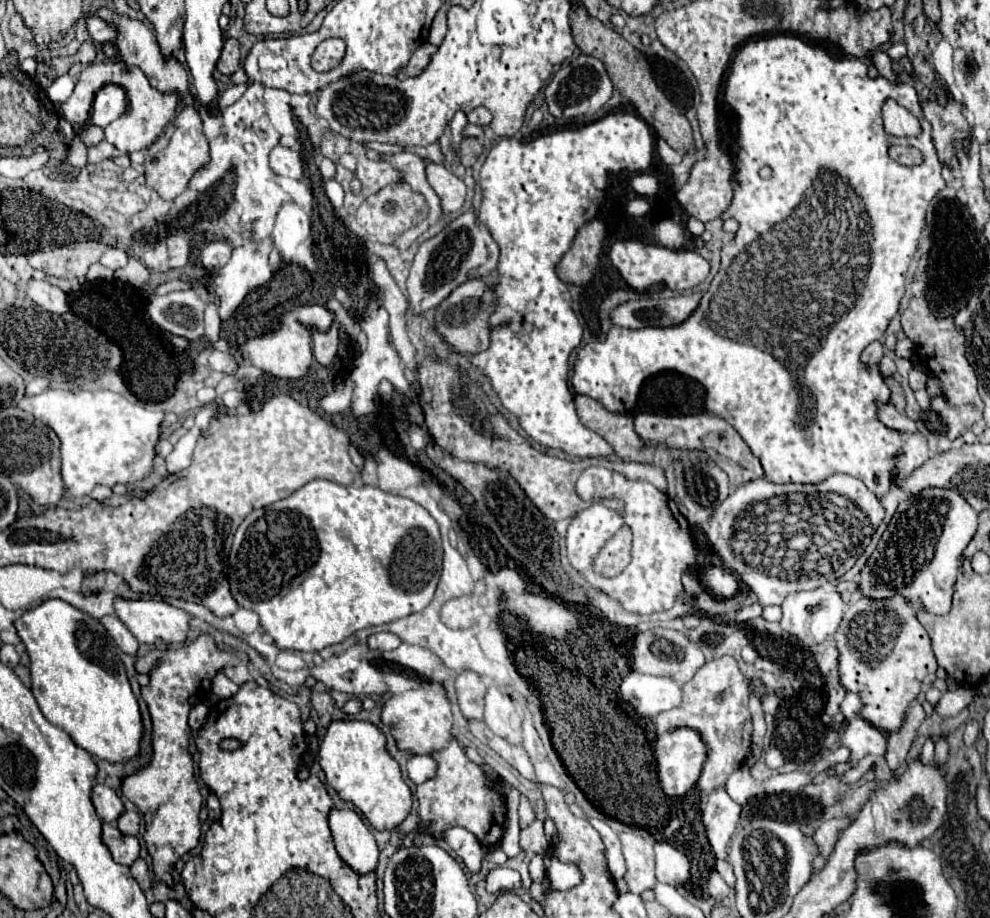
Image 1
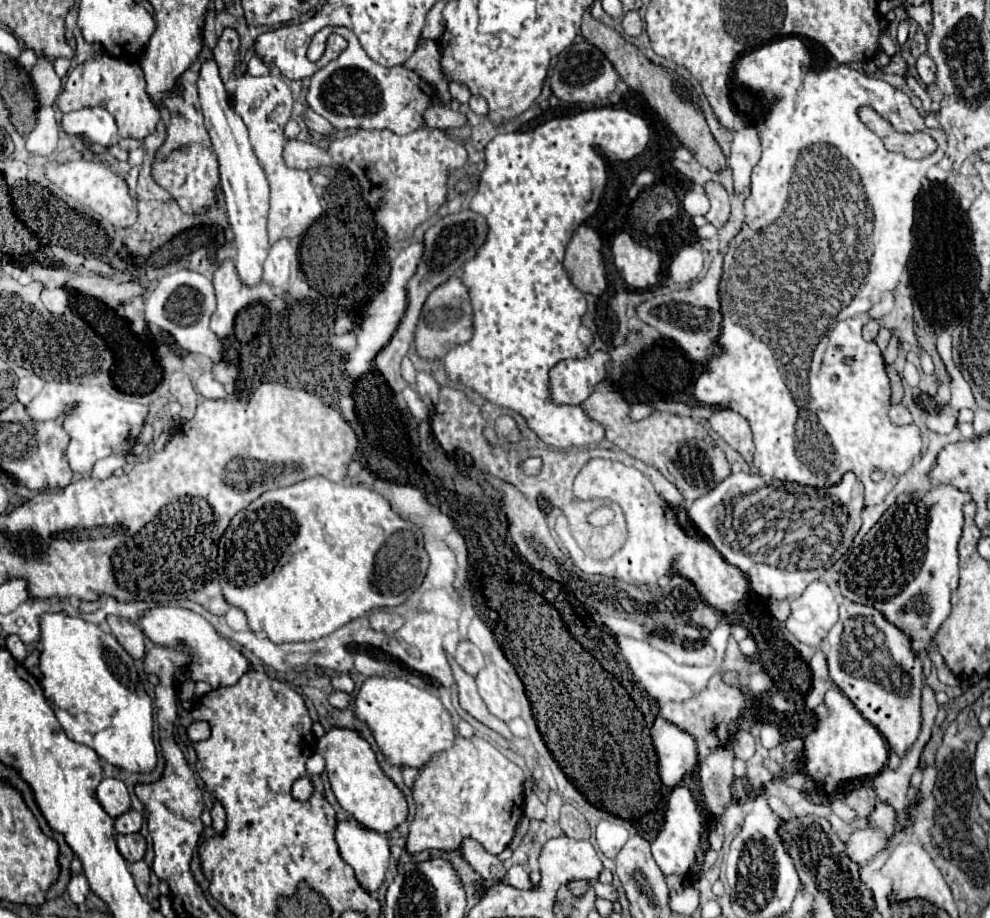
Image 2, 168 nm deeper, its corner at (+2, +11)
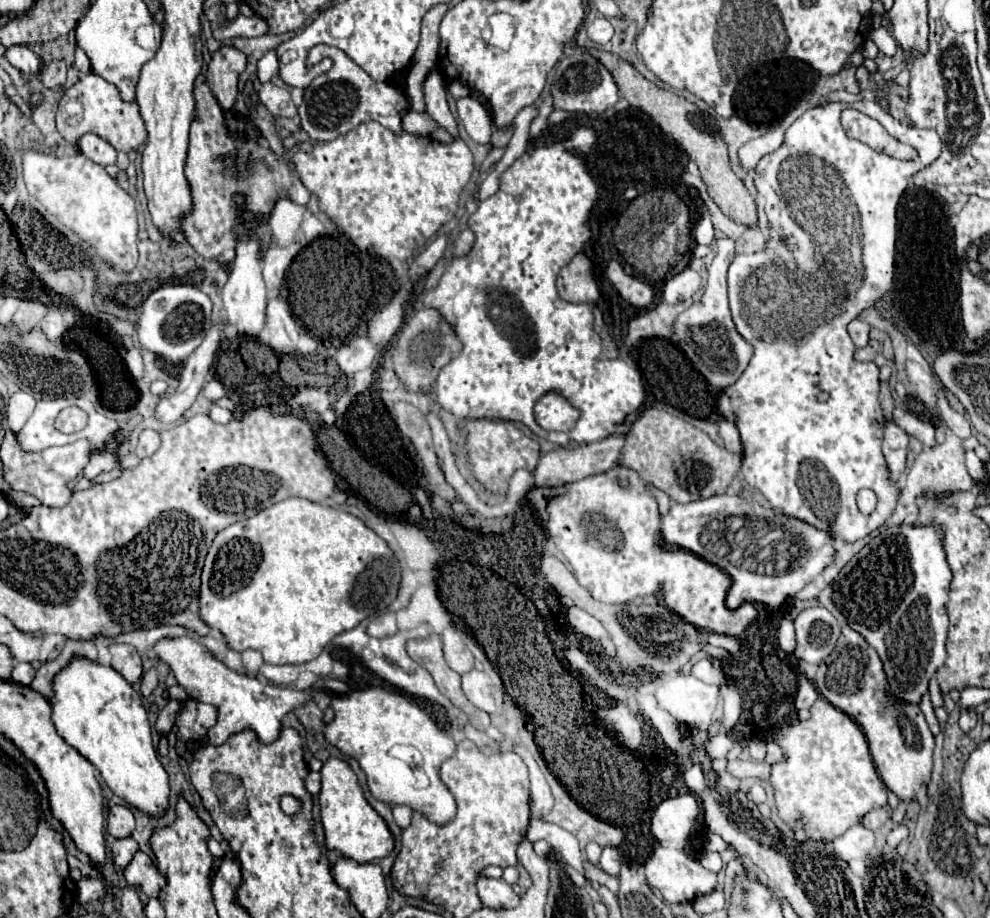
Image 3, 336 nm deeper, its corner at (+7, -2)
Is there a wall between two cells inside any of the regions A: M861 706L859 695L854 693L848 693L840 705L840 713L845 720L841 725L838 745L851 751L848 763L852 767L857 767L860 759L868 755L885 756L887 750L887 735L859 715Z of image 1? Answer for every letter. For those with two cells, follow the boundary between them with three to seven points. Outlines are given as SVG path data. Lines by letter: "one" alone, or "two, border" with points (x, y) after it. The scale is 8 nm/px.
A: one

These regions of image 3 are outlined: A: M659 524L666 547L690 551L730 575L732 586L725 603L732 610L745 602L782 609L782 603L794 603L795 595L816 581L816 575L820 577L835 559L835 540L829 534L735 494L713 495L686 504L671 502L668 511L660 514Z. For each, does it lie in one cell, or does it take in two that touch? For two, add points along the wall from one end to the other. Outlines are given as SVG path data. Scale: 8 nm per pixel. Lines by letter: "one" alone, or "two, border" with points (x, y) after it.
A: one

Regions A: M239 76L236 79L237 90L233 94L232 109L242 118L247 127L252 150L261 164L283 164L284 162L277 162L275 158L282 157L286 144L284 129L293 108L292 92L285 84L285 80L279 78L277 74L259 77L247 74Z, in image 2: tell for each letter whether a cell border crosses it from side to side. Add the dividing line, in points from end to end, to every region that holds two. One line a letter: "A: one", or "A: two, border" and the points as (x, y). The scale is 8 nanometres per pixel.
A: one

